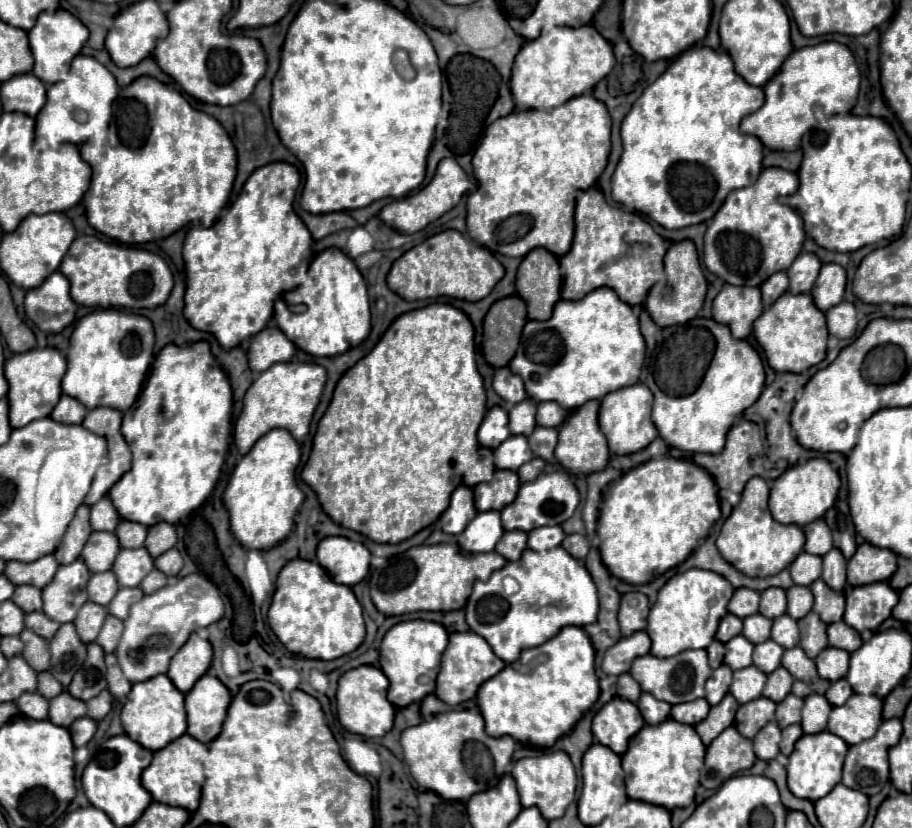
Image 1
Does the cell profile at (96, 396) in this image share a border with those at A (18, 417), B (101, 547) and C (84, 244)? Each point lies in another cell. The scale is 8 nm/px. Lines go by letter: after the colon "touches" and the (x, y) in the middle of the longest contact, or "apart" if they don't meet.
A: touches (63, 375)
B: apart
C: touches (109, 307)

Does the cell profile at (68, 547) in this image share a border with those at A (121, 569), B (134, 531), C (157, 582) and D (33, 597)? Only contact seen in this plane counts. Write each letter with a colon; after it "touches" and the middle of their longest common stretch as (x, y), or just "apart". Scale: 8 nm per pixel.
A: apart
B: apart
C: apart
D: apart

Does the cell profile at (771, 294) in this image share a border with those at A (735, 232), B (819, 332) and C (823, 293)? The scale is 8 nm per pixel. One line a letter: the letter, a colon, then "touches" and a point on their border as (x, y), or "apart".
A: touches (771, 275)
B: touches (776, 300)
C: apart

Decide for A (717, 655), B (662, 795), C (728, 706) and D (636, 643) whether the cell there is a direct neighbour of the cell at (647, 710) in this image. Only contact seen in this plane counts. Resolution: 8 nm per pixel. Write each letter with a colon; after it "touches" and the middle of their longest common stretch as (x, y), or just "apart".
A: apart
B: touches (657, 723)
C: apart
D: apart

